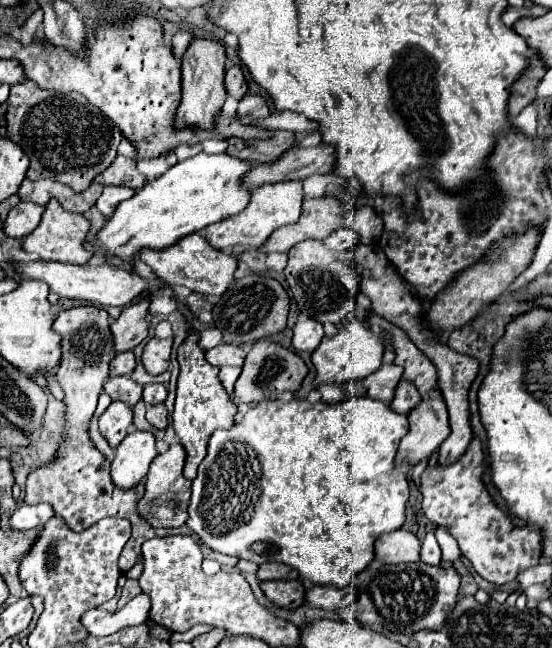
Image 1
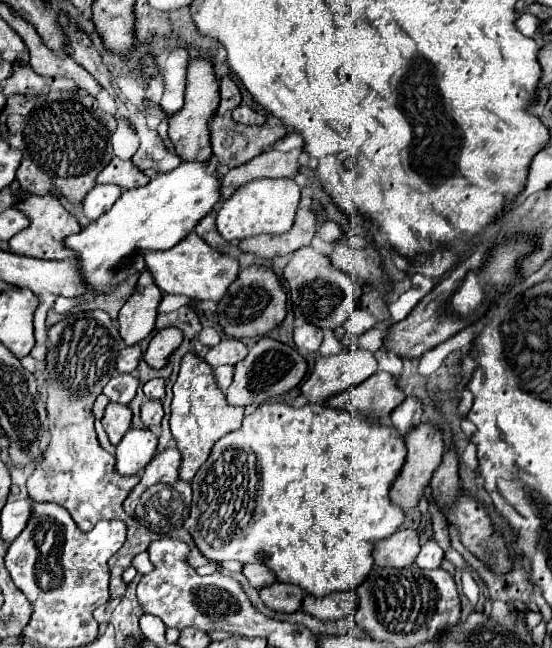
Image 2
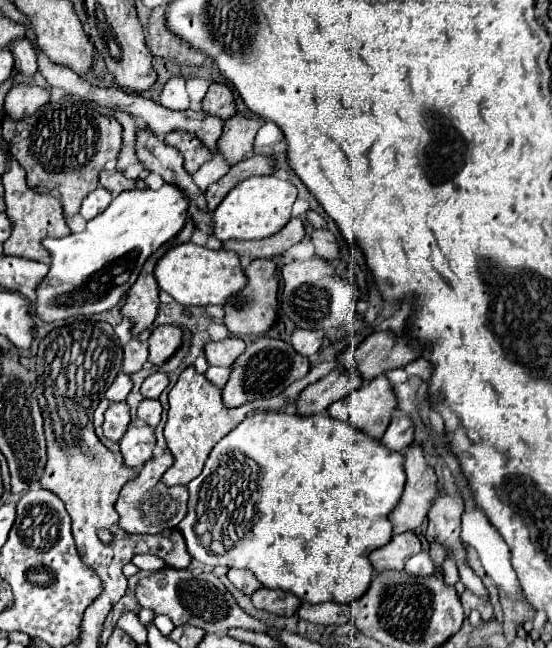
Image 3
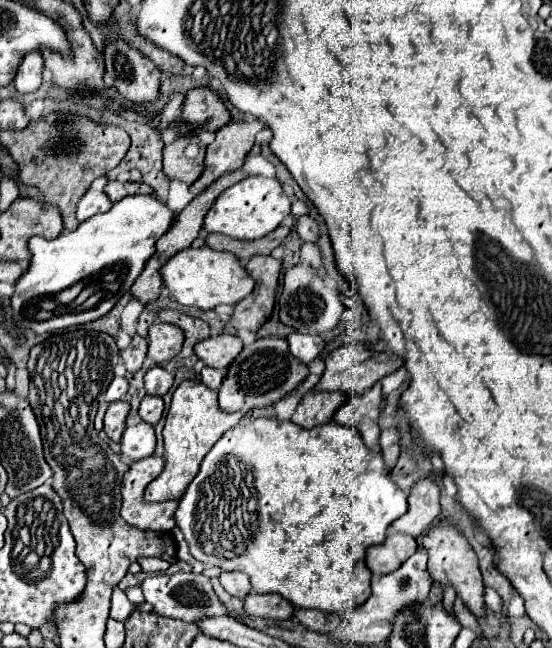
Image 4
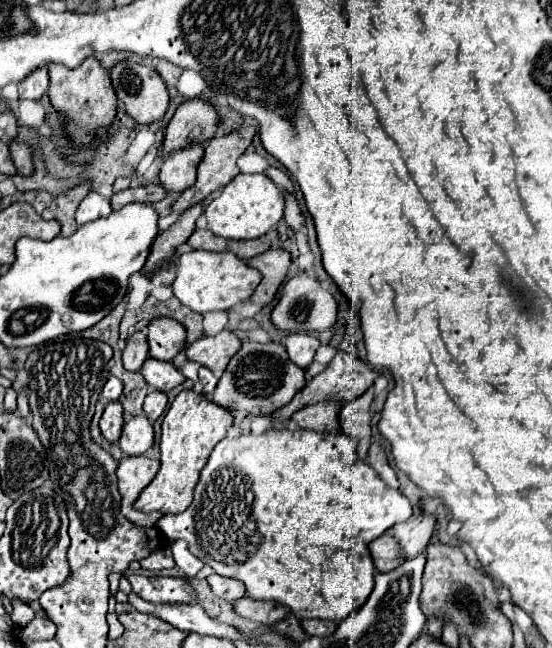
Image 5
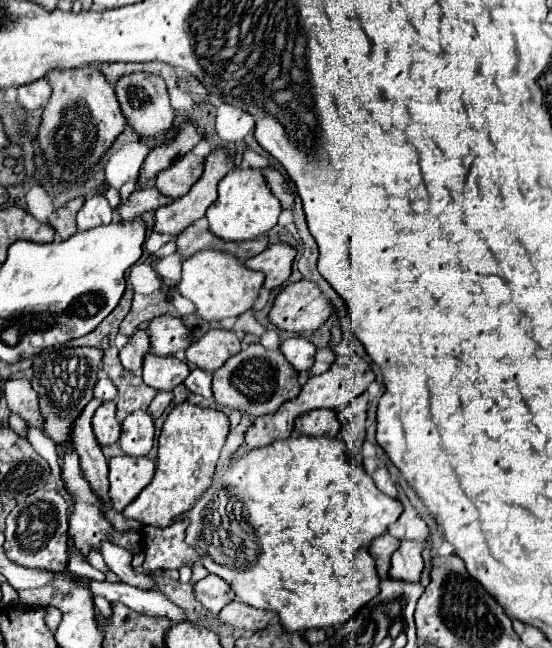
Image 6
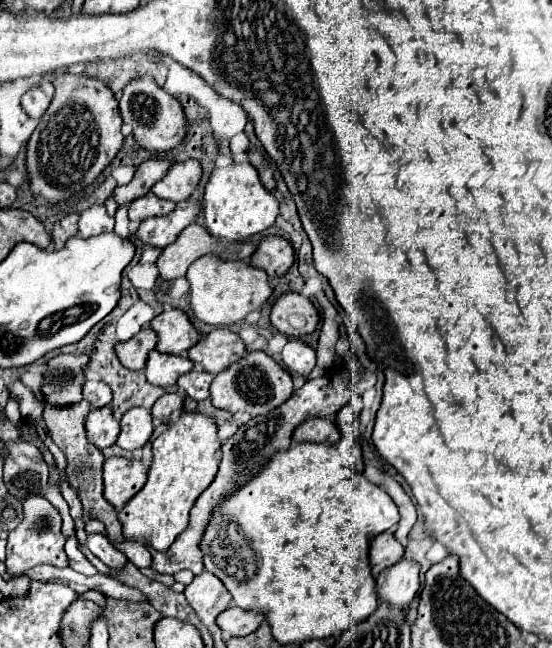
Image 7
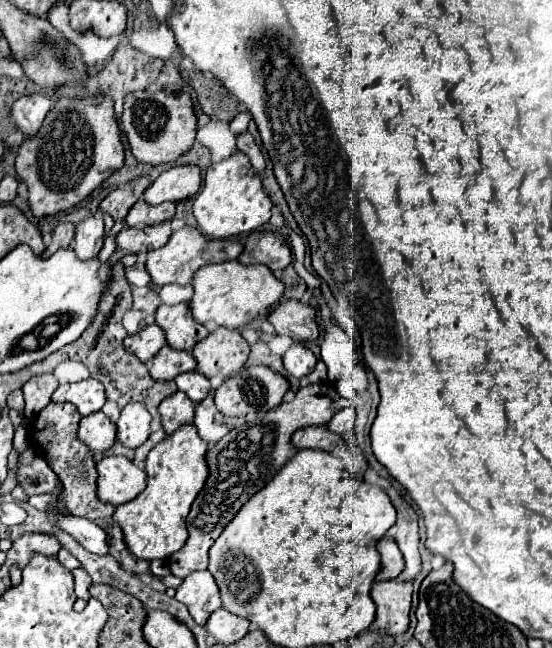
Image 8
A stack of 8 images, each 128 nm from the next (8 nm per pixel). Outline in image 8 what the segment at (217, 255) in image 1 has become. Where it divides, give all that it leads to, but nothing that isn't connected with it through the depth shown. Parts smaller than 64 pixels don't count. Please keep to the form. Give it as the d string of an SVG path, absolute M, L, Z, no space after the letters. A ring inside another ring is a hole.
M238 260L202 266L192 278L194 296L190 300L190 310L196 322L214 322L226 328L240 328L252 322L260 312L278 304L284 294L284 284L274 278L268 266L244 266Z

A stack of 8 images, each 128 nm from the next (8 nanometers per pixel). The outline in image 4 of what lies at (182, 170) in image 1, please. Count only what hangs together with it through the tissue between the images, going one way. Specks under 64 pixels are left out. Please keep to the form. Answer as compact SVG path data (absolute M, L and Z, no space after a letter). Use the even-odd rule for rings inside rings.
M126 196L120 202L114 202L114 206L104 212L88 218L72 232L62 232L54 240L46 238L30 238L28 248L32 252L32 260L28 270L22 274L22 278L16 282L16 292L10 300L12 308L12 326L22 332L56 332L72 326L80 326L92 320L98 320L106 312L110 312L116 302L130 290L138 274L142 272L148 258L156 252L156 240L170 230L170 226L176 220L176 212L170 210L164 202L160 202L156 196ZM80 280L100 280L100 302L84 312L66 312L52 316L48 320L36 318L36 304L42 298L52 298L58 292L70 288L72 284Z

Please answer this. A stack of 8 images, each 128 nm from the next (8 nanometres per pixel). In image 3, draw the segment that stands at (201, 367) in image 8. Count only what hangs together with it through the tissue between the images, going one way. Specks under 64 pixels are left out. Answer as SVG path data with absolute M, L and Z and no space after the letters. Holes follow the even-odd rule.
M228 336L220 342L210 342L206 344L204 352L208 358L208 364L212 366L232 366L234 360L244 352L244 340L236 336Z

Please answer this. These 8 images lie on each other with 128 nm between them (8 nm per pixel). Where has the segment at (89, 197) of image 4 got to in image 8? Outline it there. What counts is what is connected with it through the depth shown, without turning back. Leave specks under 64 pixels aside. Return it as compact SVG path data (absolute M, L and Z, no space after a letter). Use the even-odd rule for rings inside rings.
M100 214L84 218L78 226L76 226L76 238L74 238L74 250L78 254L78 258L82 260L90 260L92 256L96 256L100 252L104 244L104 220Z

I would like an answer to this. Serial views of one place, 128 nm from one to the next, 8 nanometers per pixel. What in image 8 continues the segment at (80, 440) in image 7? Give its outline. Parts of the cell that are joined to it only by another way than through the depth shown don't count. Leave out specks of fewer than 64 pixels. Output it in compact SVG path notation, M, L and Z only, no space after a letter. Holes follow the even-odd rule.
M50 402L42 412L38 412L34 416L34 420L30 422L28 430L30 430L30 438L32 438L32 446L38 446L38 450L42 454L46 454L46 458L52 460L52 470L58 474L58 478L64 484L64 494L62 500L68 506L68 510L74 516L86 518L94 524L98 524L100 528L104 528L104 532L108 534L108 544L110 544L110 554L128 570L134 574L142 574L148 572L148 562L146 560L134 560L134 556L130 556L130 550L126 548L126 542L122 540L122 528L118 528L118 524L112 520L114 514L114 506L112 504L104 504L98 500L96 496L96 464L92 458L90 448L78 440L78 422L80 422L80 412L76 410L74 404L64 402L64 404L56 404ZM124 556L126 556L126 564L124 564Z

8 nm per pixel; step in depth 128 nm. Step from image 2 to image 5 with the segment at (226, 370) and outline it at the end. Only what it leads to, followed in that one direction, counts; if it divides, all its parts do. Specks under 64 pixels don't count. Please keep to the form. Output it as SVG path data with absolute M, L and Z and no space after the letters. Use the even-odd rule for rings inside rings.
M200 368L200 382L202 382L202 388L204 388L204 394L208 396L208 398L212 398L212 392L214 392L214 388L216 388L216 382L218 382L218 378L214 376L214 372L212 370L208 370L208 368Z

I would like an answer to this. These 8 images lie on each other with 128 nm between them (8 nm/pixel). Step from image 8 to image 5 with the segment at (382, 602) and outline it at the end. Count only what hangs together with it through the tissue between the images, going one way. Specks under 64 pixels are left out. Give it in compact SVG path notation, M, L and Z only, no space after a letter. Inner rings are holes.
M428 514L428 516L412 516L410 520L396 524L390 532L392 536L400 542L402 554L406 560L416 558L420 552L424 552L424 548L430 542L430 536L434 532L434 524L436 524L436 516Z

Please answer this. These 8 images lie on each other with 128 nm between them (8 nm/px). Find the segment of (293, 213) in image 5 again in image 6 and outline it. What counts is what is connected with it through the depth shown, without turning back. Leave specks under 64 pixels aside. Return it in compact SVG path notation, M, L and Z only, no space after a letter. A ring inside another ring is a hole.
M266 168L266 170L262 170L262 174L266 176L266 182L268 182L272 194L280 200L282 208L284 208L284 210L292 210L292 206L294 206L294 196L292 196L292 188L288 186L286 178L284 178L278 170L274 170L274 168Z

